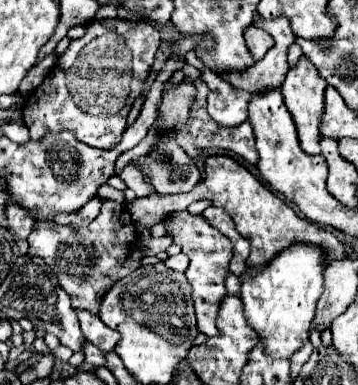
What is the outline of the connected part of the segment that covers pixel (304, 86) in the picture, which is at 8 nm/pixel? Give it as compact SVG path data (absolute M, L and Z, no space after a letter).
M304 55L300 57L300 61L290 67L290 71L286 73L286 79L282 83L282 95L286 101L286 107L290 109L290 115L296 123L298 129L298 139L302 143L302 149L310 155L318 155L320 153L320 117L324 113L324 89L326 89L326 81L318 75L316 67L310 63L310 59L306 59Z

